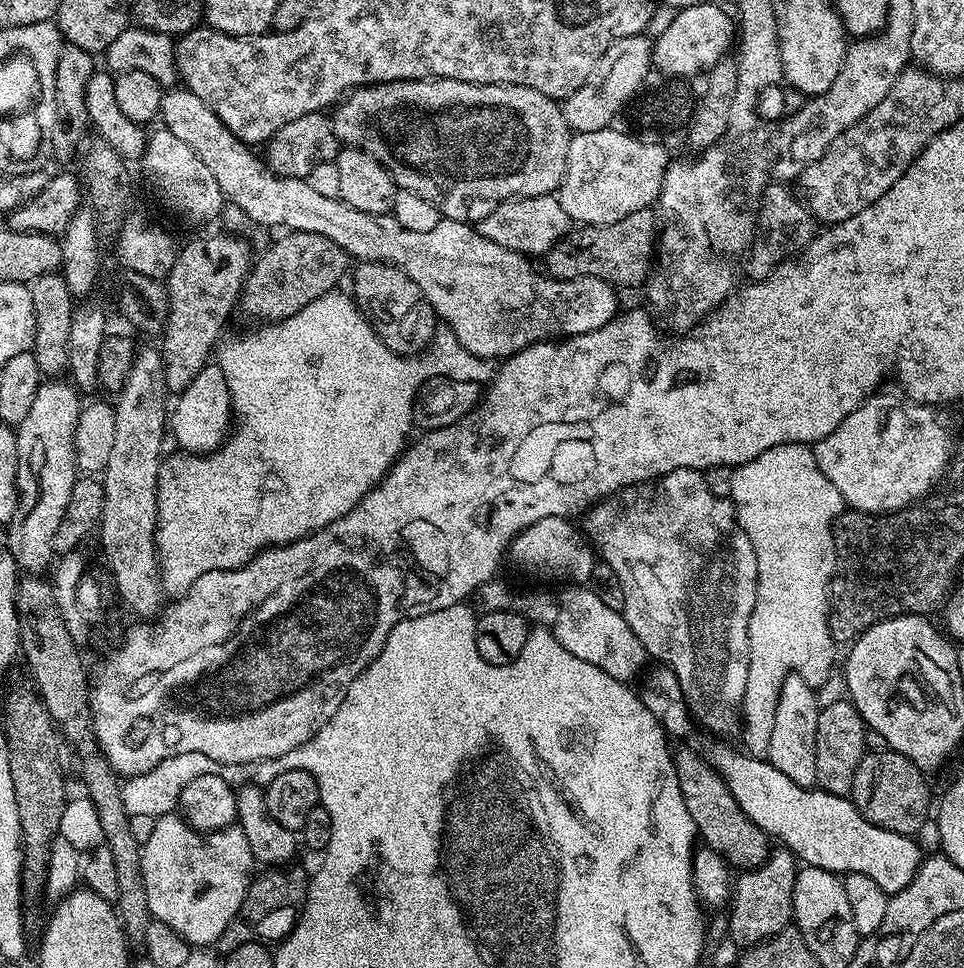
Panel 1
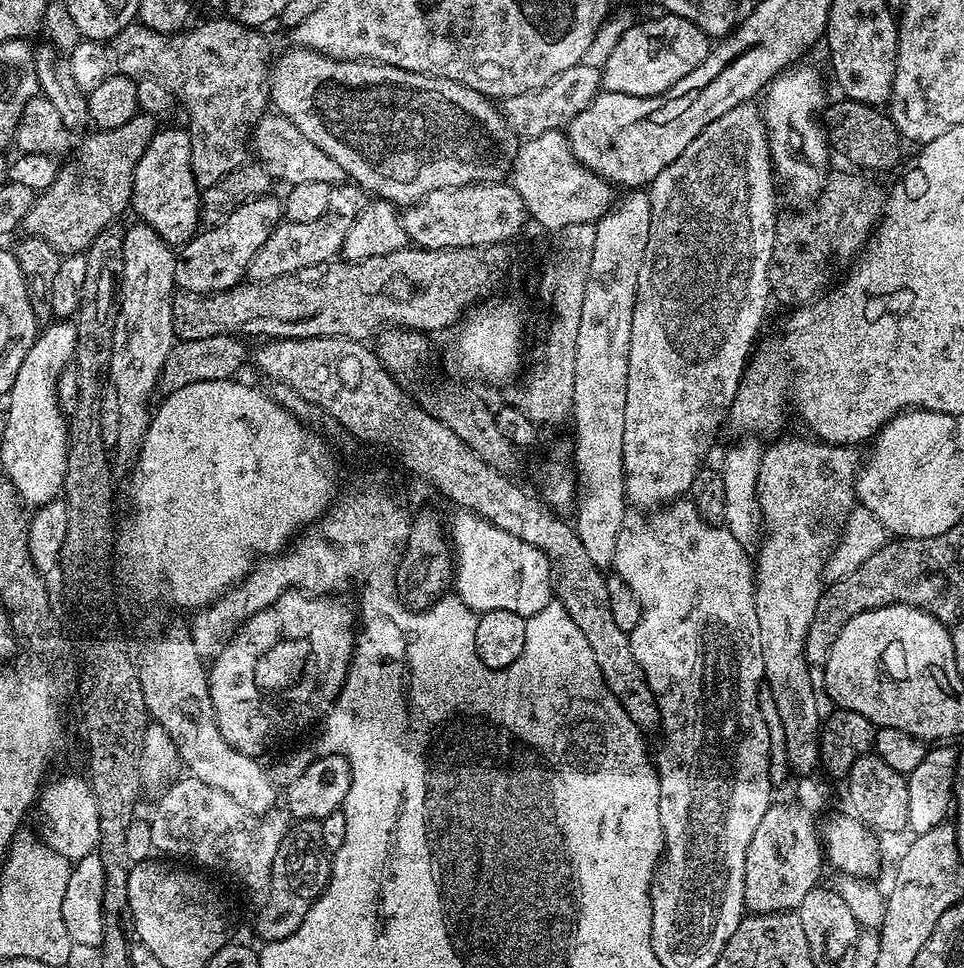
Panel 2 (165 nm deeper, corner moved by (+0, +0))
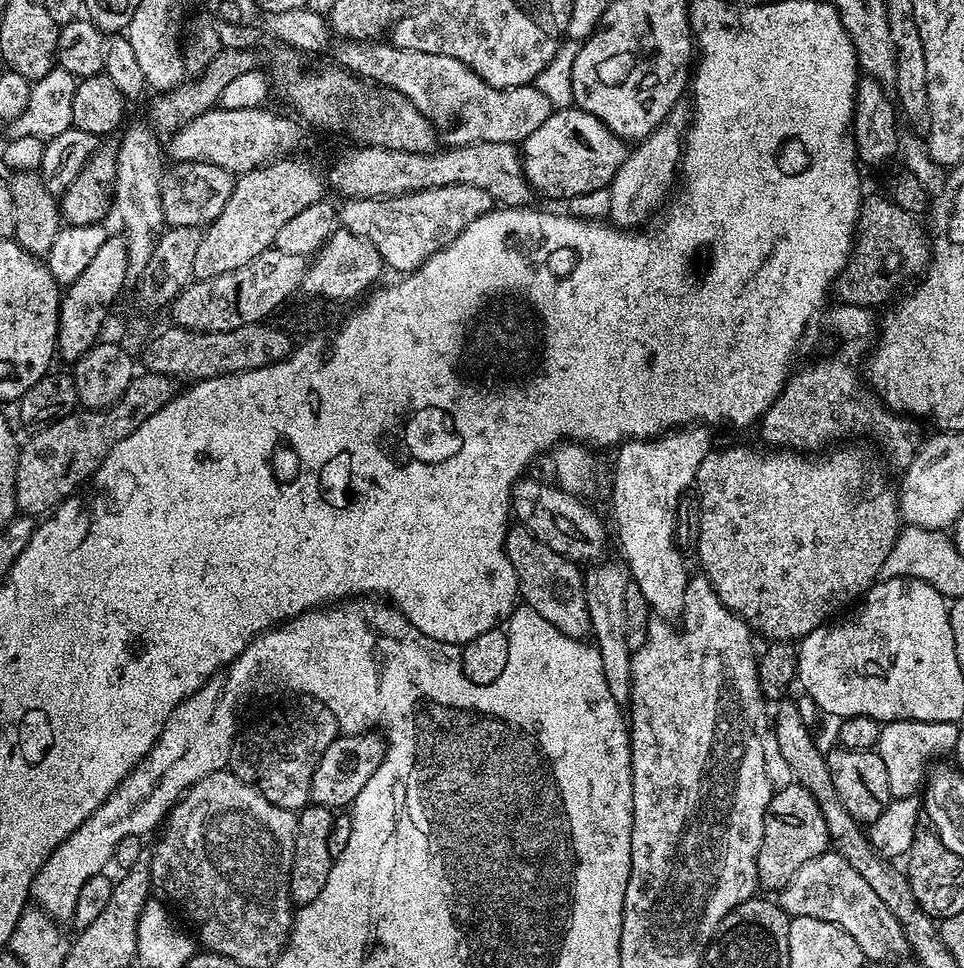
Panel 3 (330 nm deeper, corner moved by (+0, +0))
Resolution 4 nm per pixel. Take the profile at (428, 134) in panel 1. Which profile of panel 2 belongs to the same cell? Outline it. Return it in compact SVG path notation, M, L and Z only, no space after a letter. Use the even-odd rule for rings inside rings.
M292 46L289 49L289 52L282 53L277 60L275 57L271 61L270 71L266 76L266 87L271 107L279 115L287 116L288 120L306 138L310 138L310 141L315 146L321 147L341 167L343 175L351 183L355 184L356 187L364 189L365 193L381 200L389 200L389 202L397 206L407 206L418 203L423 196L430 194L434 190L457 188L458 186L475 184L483 181L485 178L492 178L492 162L489 159L490 146L492 145L490 132L493 130L494 122L501 119L502 112L497 105L496 108L492 105L495 103L489 97L482 95L481 92L470 90L467 86L460 84L456 80L447 80L441 76L427 76L421 72L416 72L416 90L410 92L410 74L412 73L410 70L402 70L389 64L378 64L370 60L335 60L309 48Z

